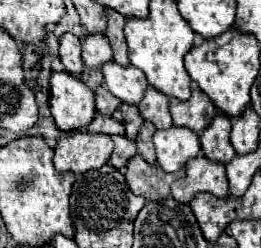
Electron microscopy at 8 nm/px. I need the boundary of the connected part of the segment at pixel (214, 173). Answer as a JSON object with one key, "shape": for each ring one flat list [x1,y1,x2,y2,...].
{"shape":[[203,155,187,161,187,175,171,185,171,195,181,203,189,203,191,197,201,191,213,193,217,197,229,195,229,179,225,173,225,165,211,161]]}

